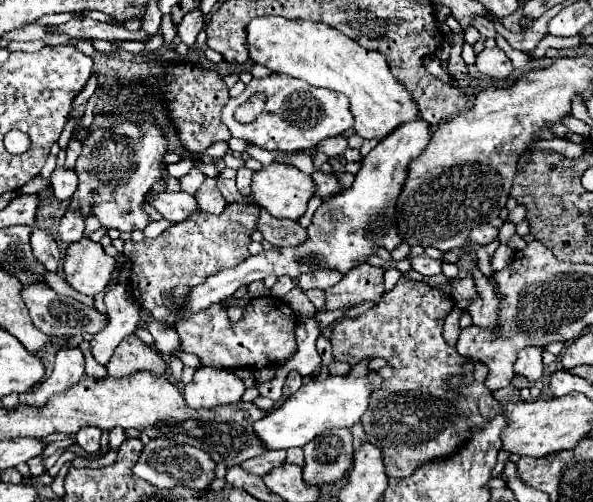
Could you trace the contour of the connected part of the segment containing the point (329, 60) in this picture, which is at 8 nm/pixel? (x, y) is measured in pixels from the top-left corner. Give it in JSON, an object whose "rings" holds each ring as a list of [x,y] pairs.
{"rings":[[[281,16],[253,18],[247,28],[251,60],[293,78],[301,78],[311,86],[329,88],[349,98],[355,118],[355,132],[365,140],[383,140],[401,124],[419,120],[419,108],[411,92],[391,74],[383,54],[365,50],[355,40],[309,20],[285,20]]]}

